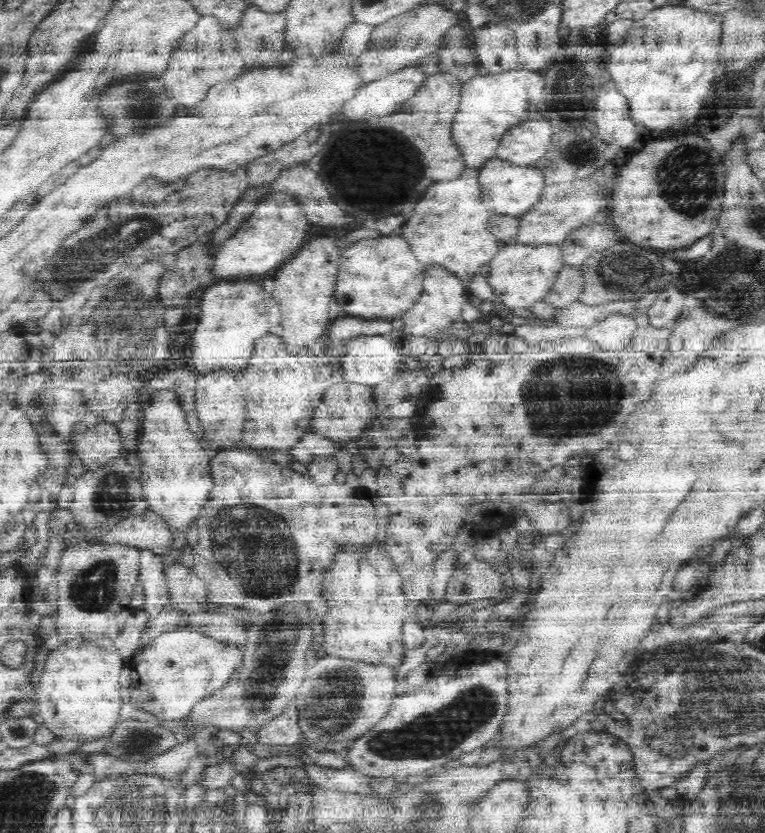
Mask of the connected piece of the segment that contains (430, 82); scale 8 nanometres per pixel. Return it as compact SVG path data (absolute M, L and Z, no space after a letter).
M437 72L426 79L420 92L406 104L422 104L424 112L432 112L434 118L442 118L442 122L448 126L452 116L458 112L458 102L462 96L460 88L462 84L454 75Z

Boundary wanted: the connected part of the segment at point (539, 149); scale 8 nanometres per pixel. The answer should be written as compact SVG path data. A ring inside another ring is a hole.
M528 118L502 135L495 157L514 166L533 166L548 152L553 131L549 120Z

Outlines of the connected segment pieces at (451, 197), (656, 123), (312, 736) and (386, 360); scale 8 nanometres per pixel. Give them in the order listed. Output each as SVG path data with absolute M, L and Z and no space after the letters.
M466 166L456 180L430 186L424 198L416 204L412 218L402 226L402 236L410 242L416 258L422 264L438 264L460 279L467 298L472 293L466 284L478 276L480 268L489 264L502 246L489 231L488 221L492 212L484 208L482 202L479 169Z
M678 4L662 6L646 13L644 18L635 21L629 30L624 44L618 44L610 52L608 70L616 80L616 86L630 102L630 116L636 124L650 130L670 130L678 124L694 124L706 98L712 92L714 72L720 64L718 46L722 42L722 18L720 15L703 13Z
M328 654L320 657L315 666L305 672L305 681L296 698L303 739L322 742L328 748L337 747L345 740L360 739L390 710L390 702L396 696L396 680L399 680L394 678L395 673L384 665L368 666L338 660Z
M372 334L350 339L344 346L339 363L345 372L345 380L360 382L360 384L380 384L382 380L388 380L398 374L398 367L401 365L401 352L398 350L398 345L394 344L392 340L388 342L386 334Z

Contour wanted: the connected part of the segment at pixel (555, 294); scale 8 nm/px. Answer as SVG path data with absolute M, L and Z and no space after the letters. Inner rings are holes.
M566 265L562 268L554 286L545 300L556 306L565 307L570 302L579 300L585 287L585 274L579 267Z

